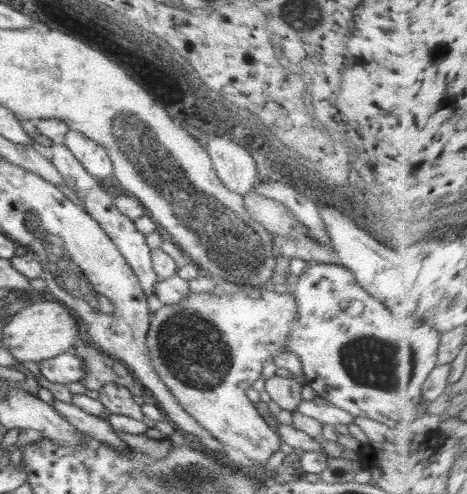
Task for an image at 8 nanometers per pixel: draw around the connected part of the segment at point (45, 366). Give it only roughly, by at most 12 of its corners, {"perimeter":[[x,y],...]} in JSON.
{"perimeter":[[71,350],[40,362],[43,377],[53,383],[80,381],[83,360]]}

